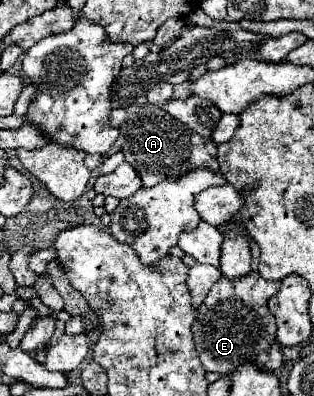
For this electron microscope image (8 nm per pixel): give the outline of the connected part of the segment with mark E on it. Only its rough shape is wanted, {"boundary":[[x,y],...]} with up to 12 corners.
{"boundary":[[259,272],[221,278],[197,308],[193,340],[207,372],[231,374],[271,348]]}

